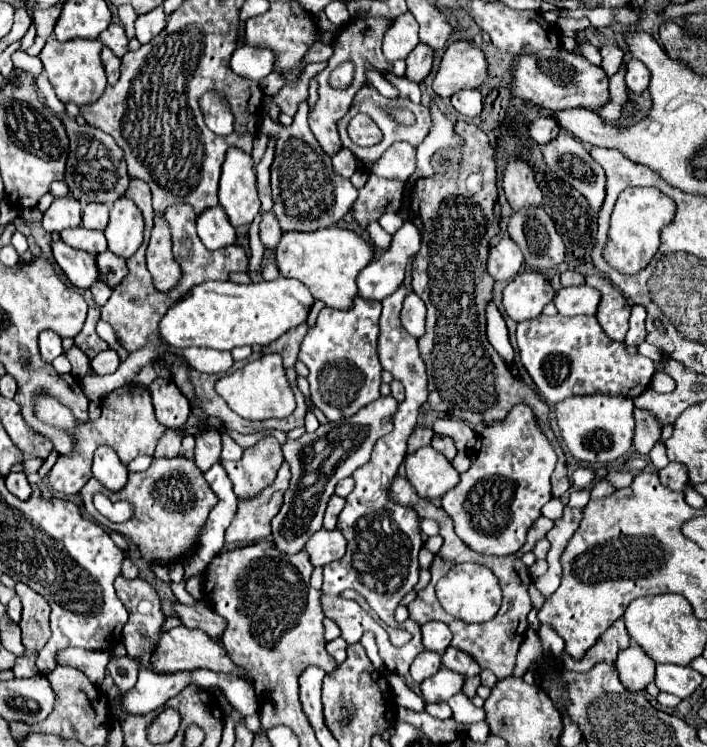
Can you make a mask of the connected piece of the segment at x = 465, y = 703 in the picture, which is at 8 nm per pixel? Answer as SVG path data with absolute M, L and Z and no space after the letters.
M457 693L449 699L449 707L453 711L453 719L457 723L475 723L485 719L485 711L475 707L463 693Z

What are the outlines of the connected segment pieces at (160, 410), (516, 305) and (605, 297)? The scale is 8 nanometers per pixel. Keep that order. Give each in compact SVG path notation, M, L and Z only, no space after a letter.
M155 379L153 385L149 387L151 391L151 403L155 409L157 419L165 425L165 427L173 427L181 429L183 436L195 435L200 431L196 426L187 426L186 421L191 413L189 409L189 401L187 397L177 389L177 385L173 381L165 381L165 379Z
M525 271L513 277L503 291L503 305L507 315L521 323L525 319L533 319L541 315L543 307L553 301L555 291L551 283L537 271Z
M599 275L587 277L587 285L601 291L601 303L597 309L599 325L613 341L623 341L629 329L629 315L631 315L631 307L627 299L607 279Z

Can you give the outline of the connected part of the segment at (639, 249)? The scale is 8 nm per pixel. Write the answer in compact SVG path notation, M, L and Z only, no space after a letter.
M627 189L619 199L611 215L609 241L603 249L603 259L623 275L639 273L649 265L659 249L661 225L673 217L673 201L659 189Z

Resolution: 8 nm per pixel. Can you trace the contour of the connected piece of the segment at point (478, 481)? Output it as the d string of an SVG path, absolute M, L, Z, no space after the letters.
M517 405L501 423L489 423L469 451L471 467L459 475L459 483L441 499L441 507L453 519L459 539L479 555L517 553L529 527L541 517L541 507L551 495L551 473L557 455L539 431L529 407Z

